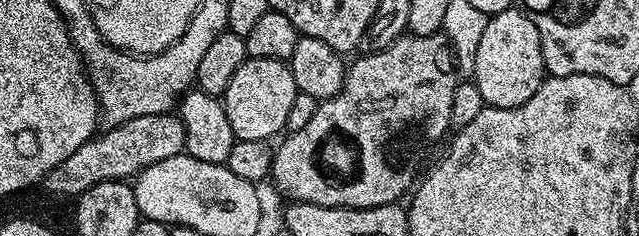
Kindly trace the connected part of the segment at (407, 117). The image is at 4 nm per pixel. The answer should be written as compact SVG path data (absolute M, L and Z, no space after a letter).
M434 32L428 36L412 36L404 34L398 40L394 40L385 50L369 52L360 55L360 60L355 65L346 69L343 77L343 88L333 98L322 101L317 106L317 114L309 118L309 123L301 126L301 130L284 135L283 145L274 149L275 157L271 163L270 183L275 183L275 188L286 199L301 204L316 204L317 206L329 206L330 208L372 208L373 206L385 206L402 201L412 191L417 177L420 175L419 167L427 156L427 151L442 138L448 135L447 128L452 127L451 113L453 109L453 94L457 83L457 69L455 66L455 54L451 50L451 44L442 32Z

